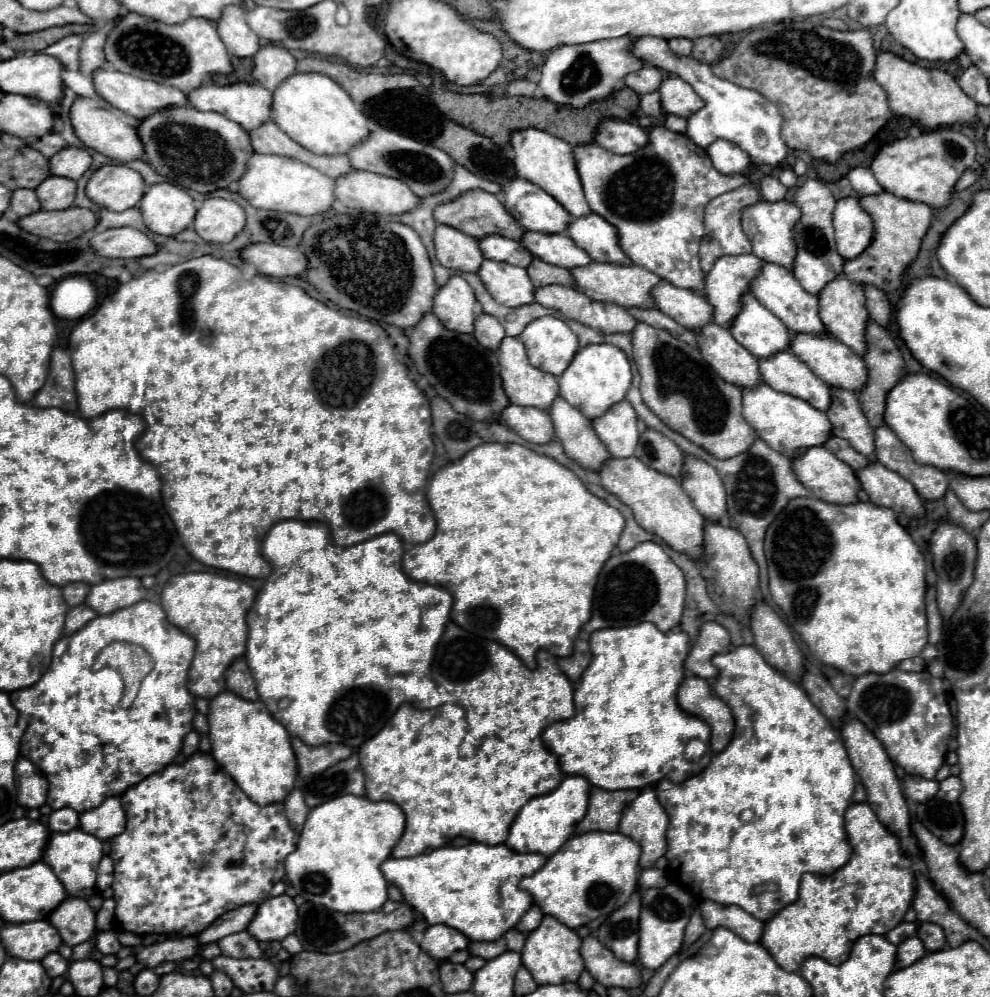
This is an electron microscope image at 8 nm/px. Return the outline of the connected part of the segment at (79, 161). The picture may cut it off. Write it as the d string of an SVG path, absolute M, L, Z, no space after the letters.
M66 147L50 159L50 165L52 165L52 175L68 177L68 179L78 181L90 169L92 157L86 149Z

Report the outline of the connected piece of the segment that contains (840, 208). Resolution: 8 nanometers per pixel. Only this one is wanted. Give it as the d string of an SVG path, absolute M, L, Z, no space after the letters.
M846 197L836 203L834 229L836 243L844 259L860 257L860 253L864 253L864 249L872 245L872 217L868 217L868 213L860 207L860 201L856 197Z

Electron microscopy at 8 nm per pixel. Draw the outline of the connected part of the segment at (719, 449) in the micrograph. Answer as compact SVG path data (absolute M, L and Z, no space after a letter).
M638 323L632 331L632 347L642 377L642 399L664 425L704 447L716 459L736 457L754 445L756 431L742 417L742 389L722 381L698 349L646 323Z

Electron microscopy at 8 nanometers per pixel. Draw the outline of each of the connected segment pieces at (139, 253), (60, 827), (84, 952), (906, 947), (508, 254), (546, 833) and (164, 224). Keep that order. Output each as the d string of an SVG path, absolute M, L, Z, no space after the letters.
M120 227L106 229L102 233L94 233L90 239L90 247L100 257L144 257L156 253L156 243L138 229Z
M58 809L48 817L50 831L72 831L78 827L78 813L74 809Z
M90 941L84 942L73 947L71 959L73 961L82 960L91 957L93 945Z
M908 937L908 941L902 941L898 945L898 953L896 953L896 969L904 969L908 965L912 965L914 961L918 961L920 957L924 957L926 949L922 945L922 941L918 937Z
M488 235L488 237L480 239L478 243L480 243L482 253L492 261L504 261L504 263L526 269L534 259L534 255L522 243L504 239L500 235Z
M568 775L552 793L530 799L516 815L506 845L518 853L540 853L544 857L554 855L560 849L560 845L568 841L576 823L584 817L588 809L588 791L590 785L584 777Z
M172 183L152 185L140 201L144 223L152 233L174 237L192 227L196 217L194 199Z

